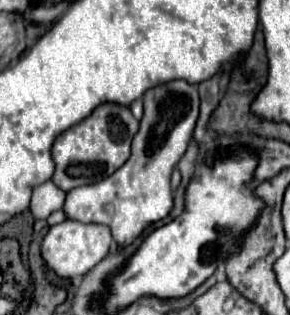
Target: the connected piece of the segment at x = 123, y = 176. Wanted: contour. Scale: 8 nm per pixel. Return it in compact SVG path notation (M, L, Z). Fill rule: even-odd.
M171 81L167 85L149 89L143 97L143 105L145 113L139 133L133 139L129 161L111 177L95 185L71 189L63 205L67 219L109 225L119 247L131 243L147 225L167 217L173 209L173 193L169 187L171 171L183 157L193 137L193 129L199 117L199 91L197 85L187 81Z

